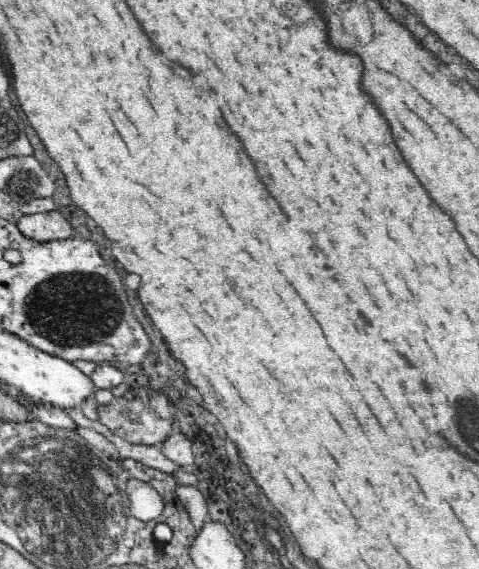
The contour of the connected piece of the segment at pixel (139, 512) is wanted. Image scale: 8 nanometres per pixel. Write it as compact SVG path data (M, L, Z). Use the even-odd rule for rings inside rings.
M133 478L126 482L125 488L135 518L148 523L162 513L163 499L150 484Z

